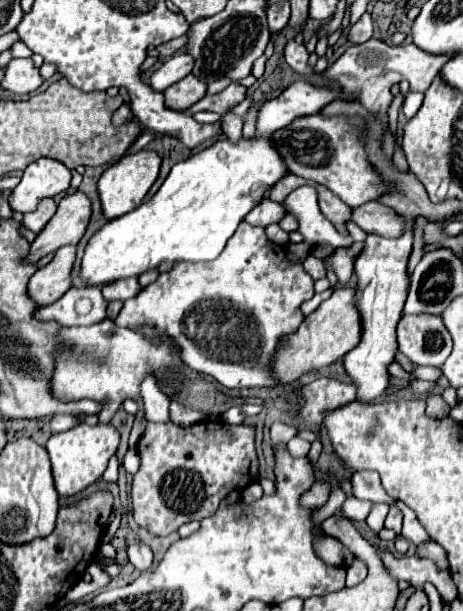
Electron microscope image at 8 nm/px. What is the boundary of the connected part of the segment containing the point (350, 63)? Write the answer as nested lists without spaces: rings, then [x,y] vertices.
[[[370,39],[362,45],[352,45],[330,69],[324,71],[324,77],[328,81],[336,81],[336,85],[340,85],[348,93],[358,93],[358,101],[370,113],[378,113],[382,121],[388,121],[386,111],[392,103],[390,87],[398,81],[407,80],[410,91],[424,93],[444,63],[446,57],[434,57],[432,53],[422,53],[422,49],[418,49],[412,43],[388,45],[380,39]]]

